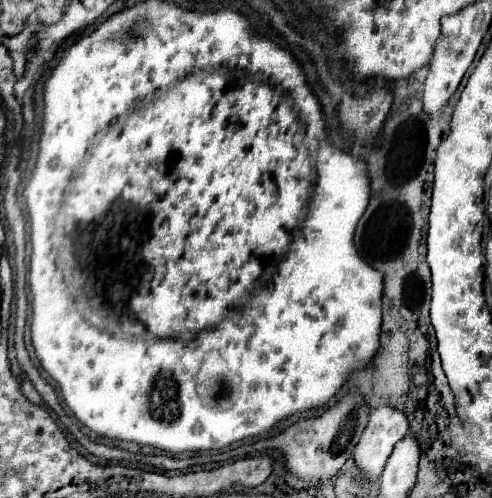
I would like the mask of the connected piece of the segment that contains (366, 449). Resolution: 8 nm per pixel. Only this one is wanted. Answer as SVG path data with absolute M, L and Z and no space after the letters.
M380 406L370 412L366 430L354 448L354 462L364 472L366 482L378 482L392 448L408 434L408 420L402 412Z

